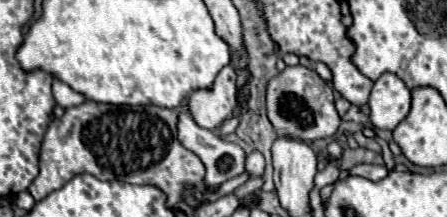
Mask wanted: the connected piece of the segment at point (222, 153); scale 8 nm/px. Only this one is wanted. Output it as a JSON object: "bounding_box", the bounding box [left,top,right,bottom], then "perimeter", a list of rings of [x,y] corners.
{"bounding_box":[177,98,245,190],"perimeter":[[[185,98],[185,100],[181,102],[181,106],[179,106],[179,124],[177,124],[177,132],[179,132],[179,134],[177,134],[177,136],[179,136],[179,142],[181,142],[187,150],[195,152],[195,154],[201,158],[201,162],[205,164],[205,168],[207,168],[207,176],[205,176],[205,182],[203,182],[205,190],[217,188],[217,186],[221,186],[223,182],[231,180],[233,176],[243,174],[245,152],[241,150],[241,146],[223,140],[219,134],[215,134],[215,132],[211,132],[211,130],[207,130],[207,128],[197,126],[197,122],[193,120],[193,116],[191,116],[191,112],[189,112],[187,98]]]}

